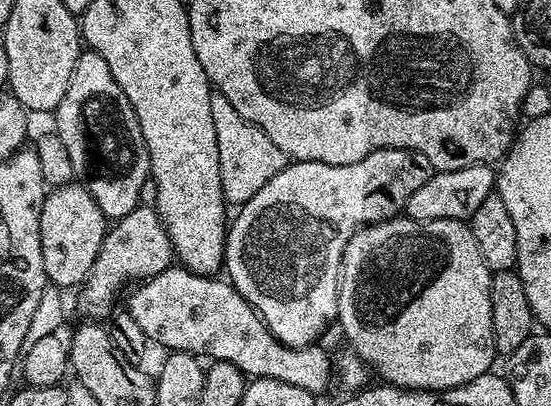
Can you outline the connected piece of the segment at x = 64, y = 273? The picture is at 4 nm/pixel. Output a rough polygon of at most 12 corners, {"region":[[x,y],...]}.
{"region":[[72,181],[46,192],[41,257],[48,284],[78,288],[109,221]]}

